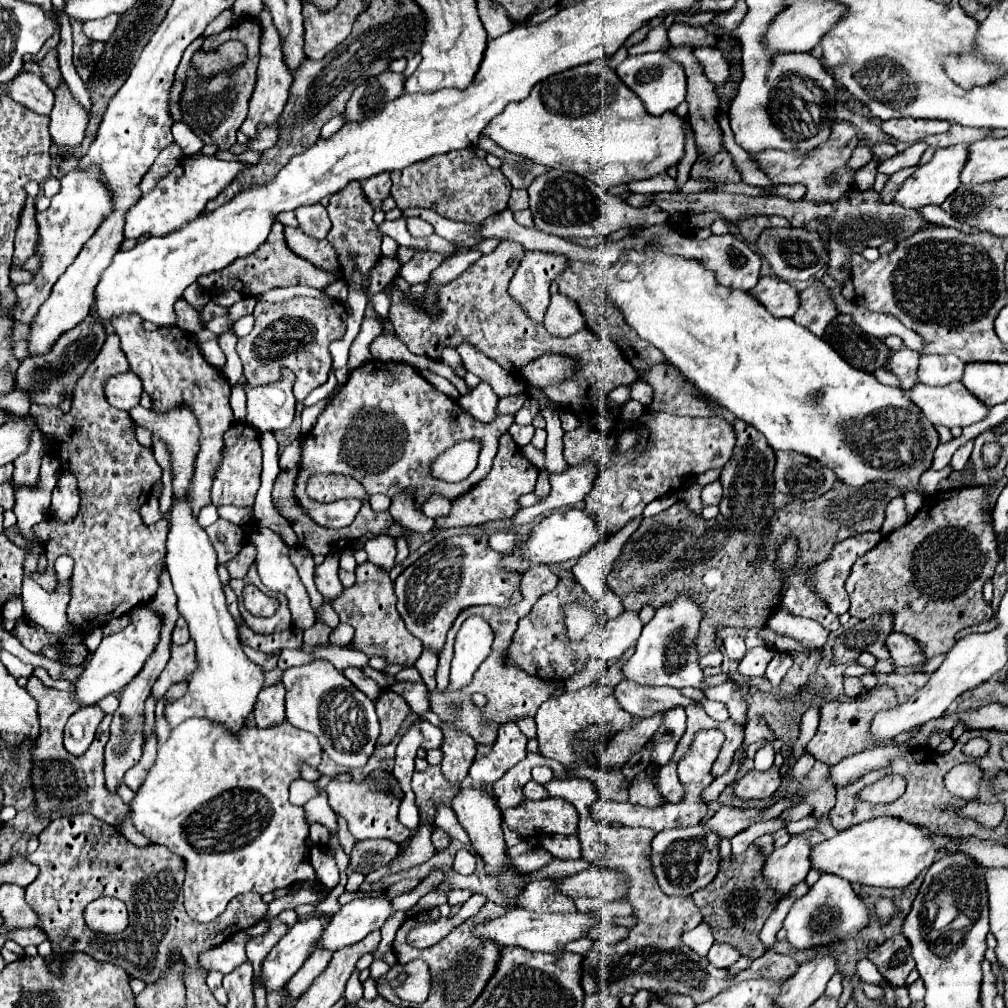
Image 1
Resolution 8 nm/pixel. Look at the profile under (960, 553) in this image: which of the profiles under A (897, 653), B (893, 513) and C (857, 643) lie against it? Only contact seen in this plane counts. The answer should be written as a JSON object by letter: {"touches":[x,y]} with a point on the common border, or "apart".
{"A":{"touches":[915,639]},"B":{"touches":[897,529]},"C":{"touches":[882,611]}}

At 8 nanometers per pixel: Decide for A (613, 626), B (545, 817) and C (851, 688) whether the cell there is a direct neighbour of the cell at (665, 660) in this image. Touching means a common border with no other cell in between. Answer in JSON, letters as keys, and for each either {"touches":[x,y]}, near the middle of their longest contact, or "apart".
{"A":{"touches":[639,636]},"B":"apart","C":"apart"}

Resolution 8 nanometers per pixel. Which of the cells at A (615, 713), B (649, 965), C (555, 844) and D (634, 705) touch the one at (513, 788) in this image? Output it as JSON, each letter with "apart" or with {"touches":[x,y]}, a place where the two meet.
{"A":{"touches":[555,761]},"B":{"touches":[566,778]},"C":"apart","D":"apart"}

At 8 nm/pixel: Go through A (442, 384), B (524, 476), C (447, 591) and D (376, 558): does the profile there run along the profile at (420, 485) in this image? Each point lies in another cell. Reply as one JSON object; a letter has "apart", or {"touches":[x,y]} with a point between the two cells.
{"A":{"touches":[435,388]},"B":{"touches":[487,472]},"C":"apart","D":"apart"}

